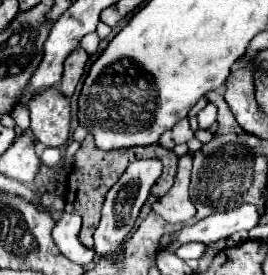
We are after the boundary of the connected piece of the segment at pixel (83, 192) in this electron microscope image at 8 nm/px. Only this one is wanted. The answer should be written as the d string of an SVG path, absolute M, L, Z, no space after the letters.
M88 135L78 153L74 155L74 171L70 175L70 181L66 185L66 213L78 213L82 217L82 229L80 229L80 241L82 245L86 245L88 249L94 247L94 239L92 239L92 233L98 225L98 219L100 219L100 207L102 207L102 201L104 201L104 195L108 193L108 189L118 181L118 177L124 173L124 169L128 167L128 163L136 161L136 159L148 159L148 157L162 157L164 163L168 163L168 167L164 169L164 175L162 175L162 183L172 183L174 175L176 175L176 169L178 169L178 157L174 155L174 151L168 151L168 149L162 149L160 145L152 145L152 147L132 147L132 149L118 149L118 151L100 151L96 149L92 137Z

